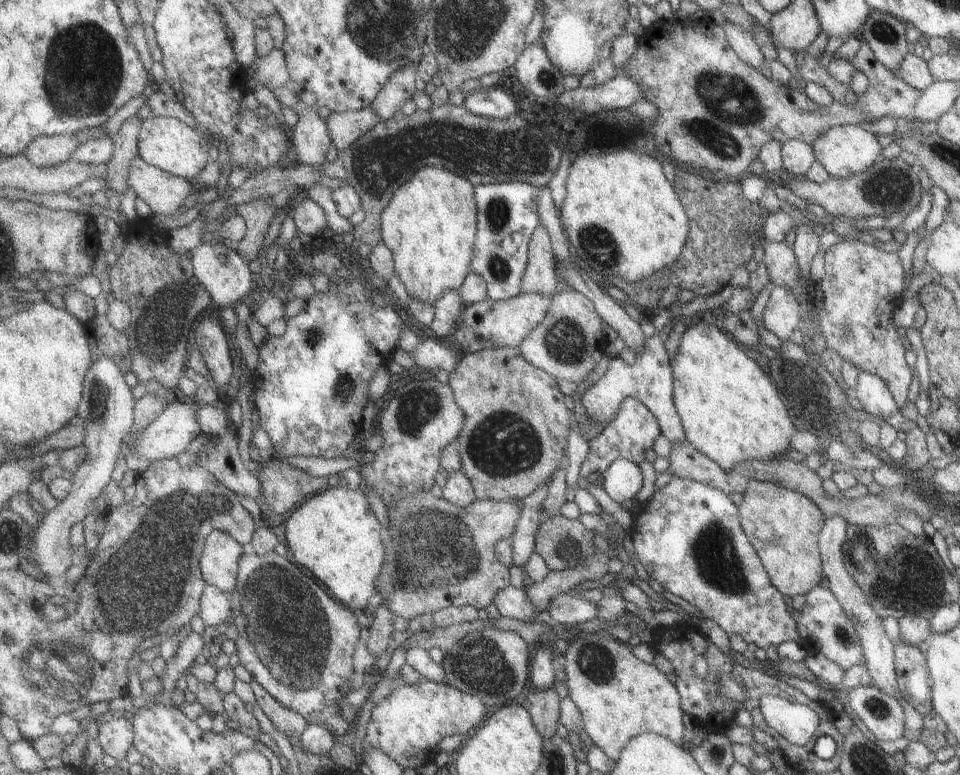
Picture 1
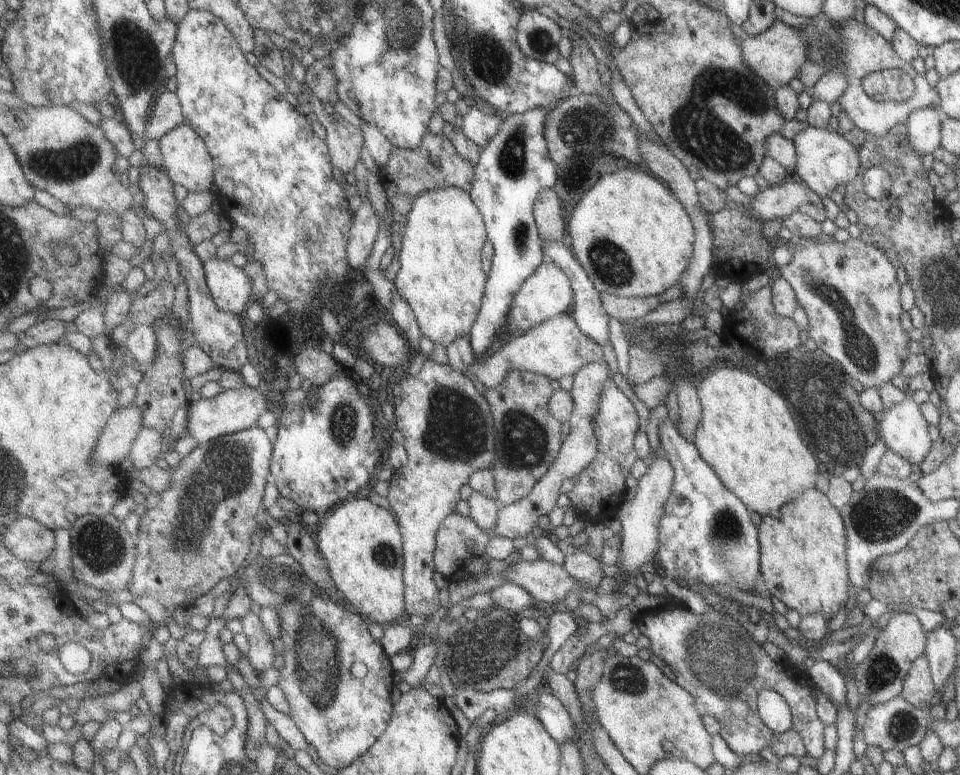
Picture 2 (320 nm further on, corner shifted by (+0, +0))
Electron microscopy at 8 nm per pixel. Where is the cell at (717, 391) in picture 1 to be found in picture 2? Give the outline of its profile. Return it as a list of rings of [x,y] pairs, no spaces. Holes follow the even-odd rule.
[[[717,365],[707,376],[699,379],[698,393],[702,400],[703,418],[698,426],[694,443],[705,462],[724,481],[724,485],[738,499],[761,517],[778,517],[780,508],[790,499],[799,497],[805,488],[815,484],[817,466],[813,460],[813,448],[805,444],[801,428],[795,430],[793,416],[785,406],[785,400],[765,386],[753,369],[737,368],[736,365]]]

